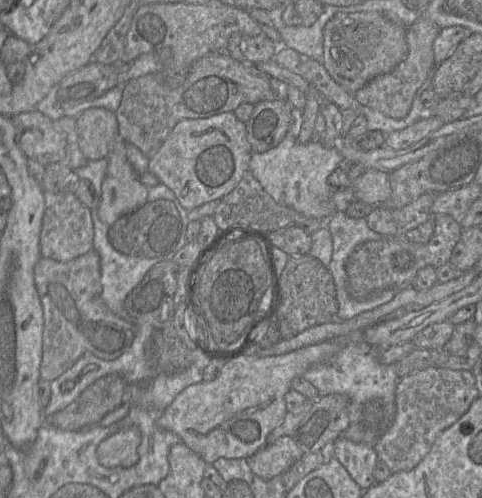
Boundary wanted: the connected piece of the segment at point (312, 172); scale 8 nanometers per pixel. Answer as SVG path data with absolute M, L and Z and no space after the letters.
M287 134L276 147L262 153L254 152L248 169L278 204L290 207L304 217L327 220L335 212L328 177L342 160L335 147L327 148L321 141L314 140L300 143Z

